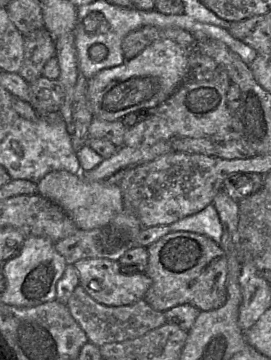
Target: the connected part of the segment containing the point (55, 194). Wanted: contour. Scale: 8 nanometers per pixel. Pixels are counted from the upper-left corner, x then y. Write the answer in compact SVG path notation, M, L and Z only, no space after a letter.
M64 170L49 172L38 181L37 194L59 205L81 230L105 226L124 209L119 184L87 182Z

